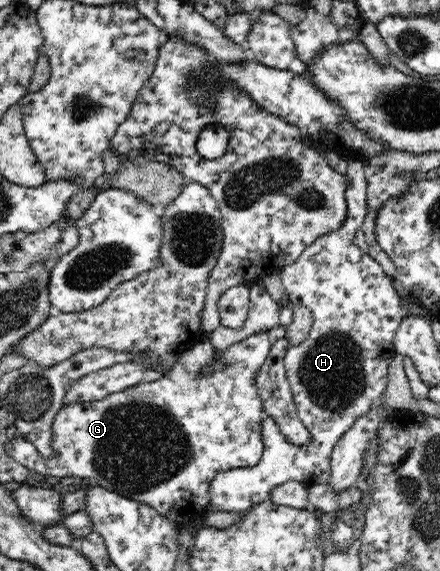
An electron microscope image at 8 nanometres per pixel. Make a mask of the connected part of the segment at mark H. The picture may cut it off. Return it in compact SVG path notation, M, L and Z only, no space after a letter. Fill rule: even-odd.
M356 160L348 161L348 188L344 190L348 214L344 224L338 231L318 238L291 265L279 270L279 277L287 292L288 298L296 306L302 305L310 310L313 322L304 342L291 345L286 351L284 364L297 415L302 424L310 431L310 443L298 446L288 442L288 439L275 427L270 418L265 416L261 422L262 443L264 452L260 462L252 468L230 469L219 472L211 482L209 511L224 511L244 513L252 506L269 498L271 490L279 484L296 479L302 481L306 488L315 484L328 484L331 475L331 456L334 445L340 440L350 426L377 404L379 396L386 390L388 380L388 365L395 355L393 338L408 314L408 305L402 301L392 280L383 271L380 263L364 253L356 245L350 244L356 232L368 216L367 179L364 163Z

